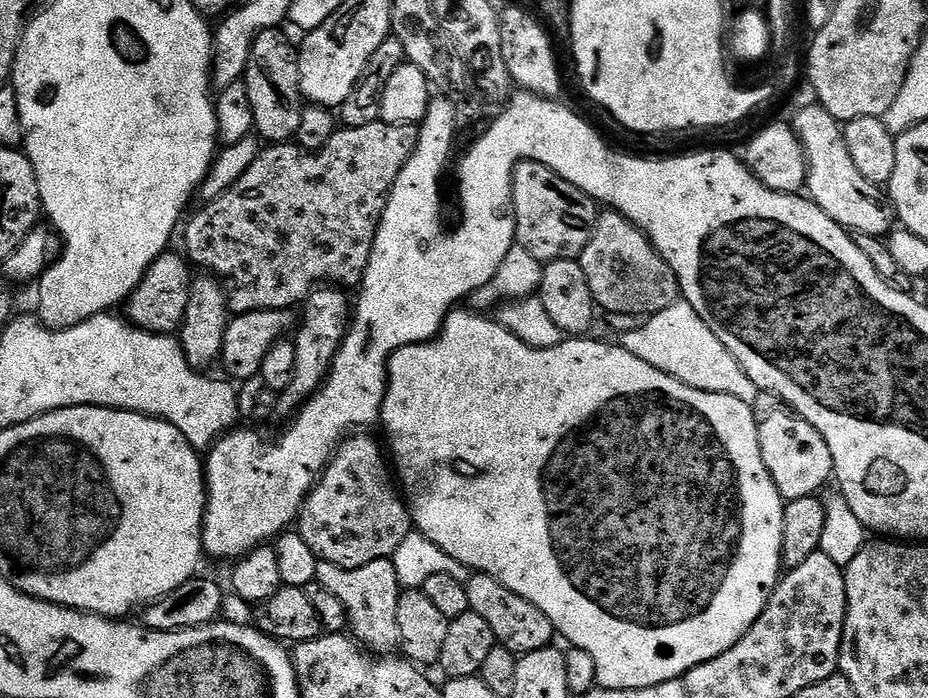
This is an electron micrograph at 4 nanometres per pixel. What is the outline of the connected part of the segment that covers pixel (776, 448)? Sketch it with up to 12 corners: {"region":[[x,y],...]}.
{"region":[[791,410],[759,421],[762,462],[785,501],[833,479],[830,446]]}

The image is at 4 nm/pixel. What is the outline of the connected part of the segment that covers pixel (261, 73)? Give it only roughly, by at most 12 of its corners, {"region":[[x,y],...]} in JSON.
{"region":[[284,30],[258,34],[242,83],[255,135],[291,141],[306,101]]}

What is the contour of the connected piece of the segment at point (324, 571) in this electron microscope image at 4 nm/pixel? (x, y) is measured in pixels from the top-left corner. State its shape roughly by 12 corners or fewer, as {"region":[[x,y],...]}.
{"region":[[391,559],[322,560],[315,583],[346,606],[365,649],[400,648],[402,589]]}

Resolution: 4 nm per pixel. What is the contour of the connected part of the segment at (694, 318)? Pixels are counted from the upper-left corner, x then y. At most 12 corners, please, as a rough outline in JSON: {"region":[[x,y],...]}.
{"region":[[683,298],[622,346],[686,386],[755,405],[756,383]]}

